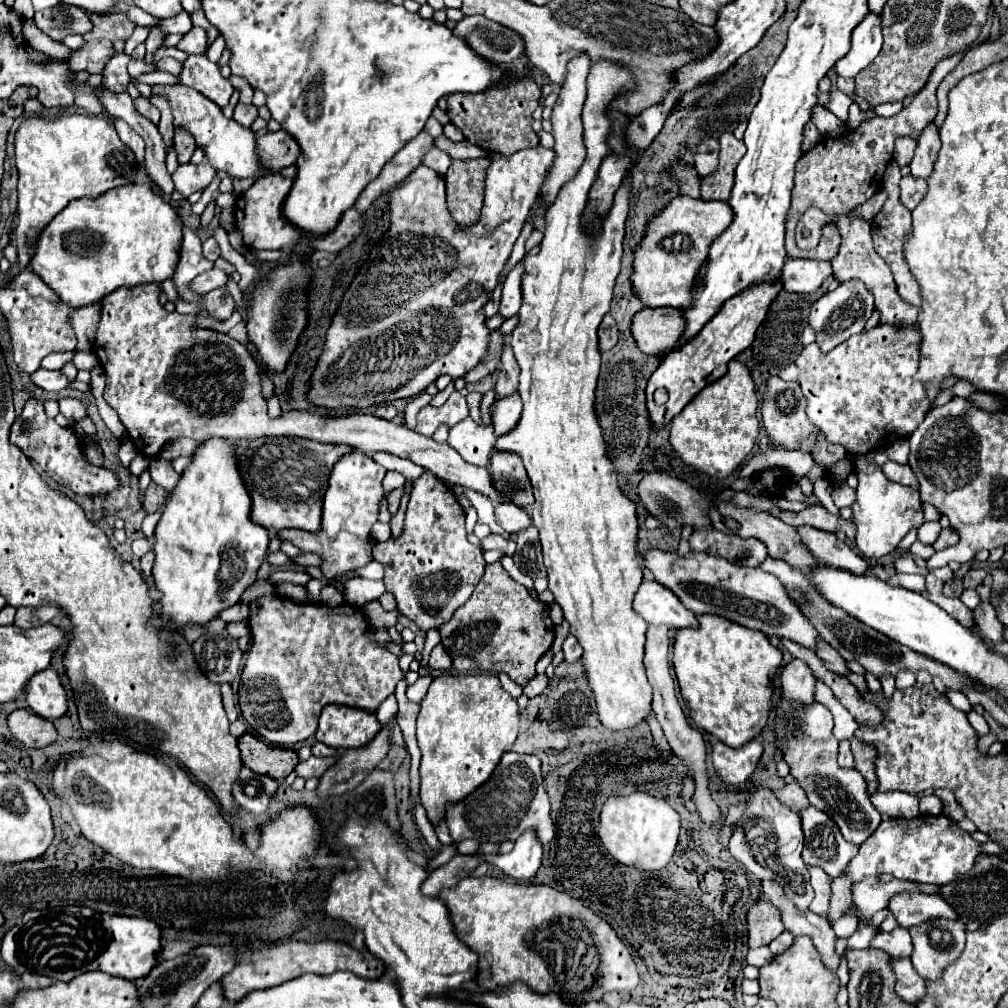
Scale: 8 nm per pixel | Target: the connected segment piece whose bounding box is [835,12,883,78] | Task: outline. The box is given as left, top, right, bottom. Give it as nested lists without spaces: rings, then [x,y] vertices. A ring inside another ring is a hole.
[[[869,12],[867,18],[863,18],[863,22],[853,30],[851,50],[835,64],[837,74],[845,78],[855,78],[859,70],[867,68],[875,60],[881,50],[881,44],[881,18],[879,14]]]

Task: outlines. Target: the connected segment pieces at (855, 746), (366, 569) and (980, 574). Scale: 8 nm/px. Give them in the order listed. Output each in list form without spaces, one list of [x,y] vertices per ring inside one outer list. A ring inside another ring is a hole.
[[[851,738],[851,750],[855,756],[855,768],[867,778],[867,792],[873,794],[877,790],[877,778],[875,778],[875,758],[877,750],[869,742],[859,742],[859,738]]]
[[[369,562],[367,566],[363,566],[363,568],[355,568],[355,570],[351,570],[353,574],[357,574],[359,578],[371,578],[371,580],[379,580],[381,576],[383,576],[383,566],[379,564],[379,562]]]
[[[971,568],[971,570],[963,576],[963,586],[965,586],[965,588],[975,588],[975,586],[979,586],[979,584],[983,582],[985,574],[987,574],[987,570],[983,570],[983,568]]]

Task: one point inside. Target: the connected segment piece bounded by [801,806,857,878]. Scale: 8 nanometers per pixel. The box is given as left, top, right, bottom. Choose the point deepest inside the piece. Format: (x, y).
(824, 846)

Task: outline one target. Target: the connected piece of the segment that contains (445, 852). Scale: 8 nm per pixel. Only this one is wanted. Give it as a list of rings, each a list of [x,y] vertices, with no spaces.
[[[505,752],[493,776],[483,786],[479,786],[463,802],[447,808],[445,822],[451,828],[453,846],[445,846],[429,862],[427,870],[447,864],[457,854],[457,844],[465,838],[475,838],[479,842],[493,842],[493,844],[501,844],[505,840],[517,840],[523,832],[523,816],[527,818],[527,826],[533,826],[537,830],[537,836],[541,838],[541,842],[549,844],[555,837],[555,824],[551,819],[550,809],[549,796],[547,796],[543,776],[541,776],[541,760],[531,754]]]

